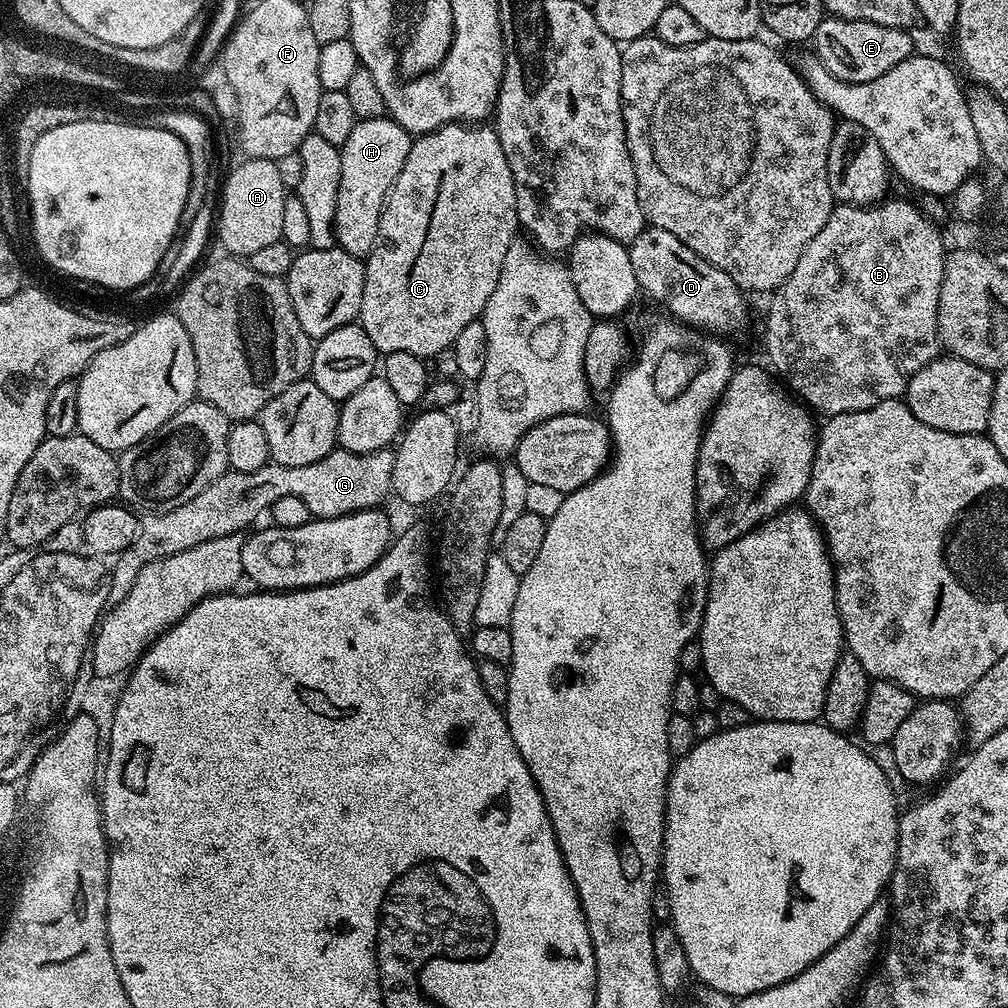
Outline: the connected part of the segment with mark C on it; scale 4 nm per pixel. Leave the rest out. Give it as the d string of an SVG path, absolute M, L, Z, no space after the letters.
M457 122L417 135L410 146L410 154L406 154L406 166L402 166L402 174L398 174L394 186L388 191L388 198L384 201L384 209L380 215L376 245L364 265L364 289L358 323L366 330L377 353L406 350L406 354L434 358L440 351L451 349L461 330L470 326L470 322L483 317L486 302L490 302L490 294L494 294L494 286L498 286L502 262L506 262L506 250L510 250L510 246L517 243L519 223L514 174L510 174L510 162L506 162L506 154L502 150L502 142L495 127L485 126L480 122Z

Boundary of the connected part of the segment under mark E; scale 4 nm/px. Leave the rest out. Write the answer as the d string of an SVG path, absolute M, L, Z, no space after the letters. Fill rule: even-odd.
M825 15L824 20L813 34L810 44L815 56L842 82L865 84L882 78L886 70L898 66L907 56L913 55L911 31L890 26L878 26L874 22L847 20L841 16Z

